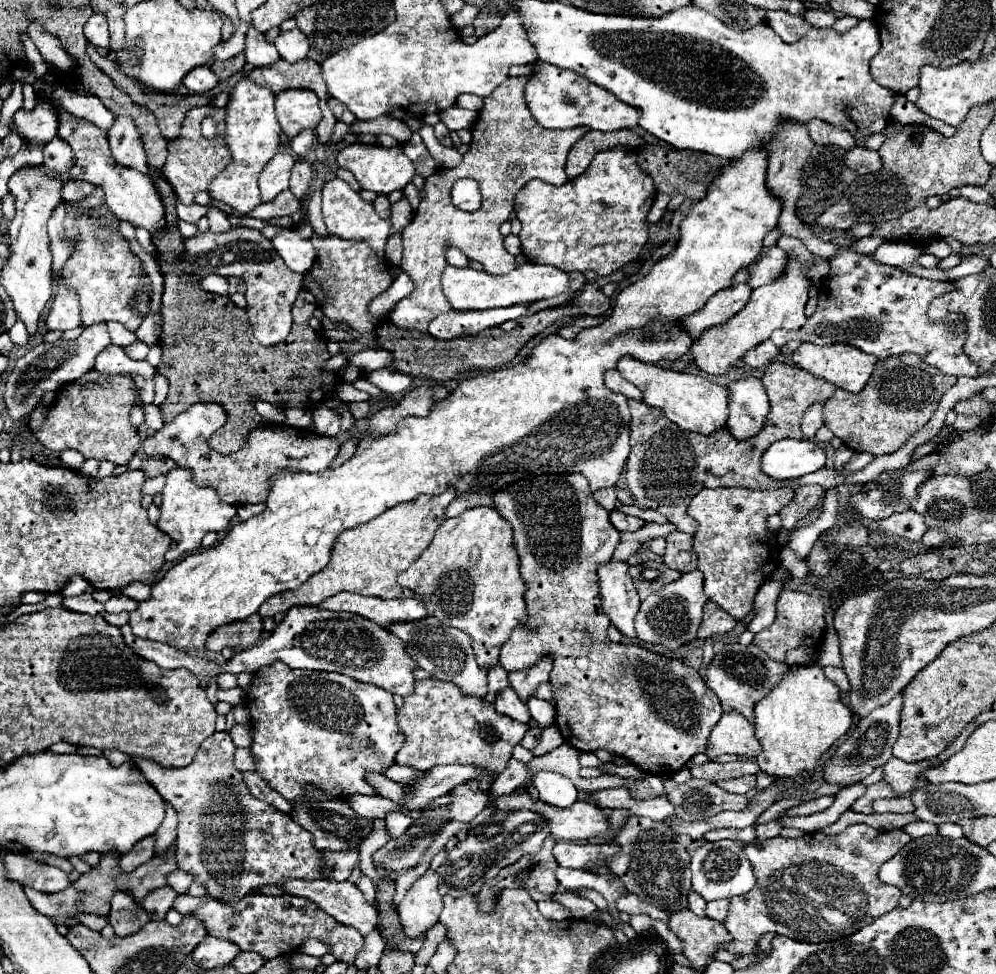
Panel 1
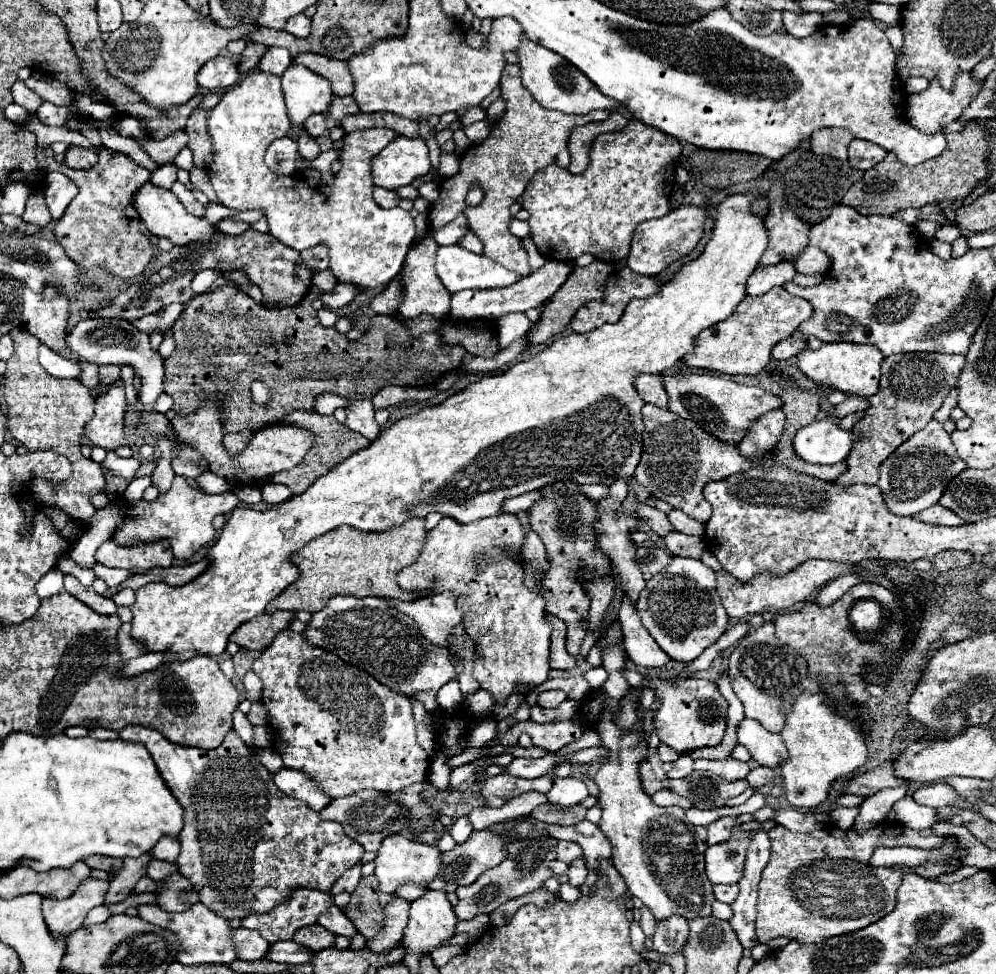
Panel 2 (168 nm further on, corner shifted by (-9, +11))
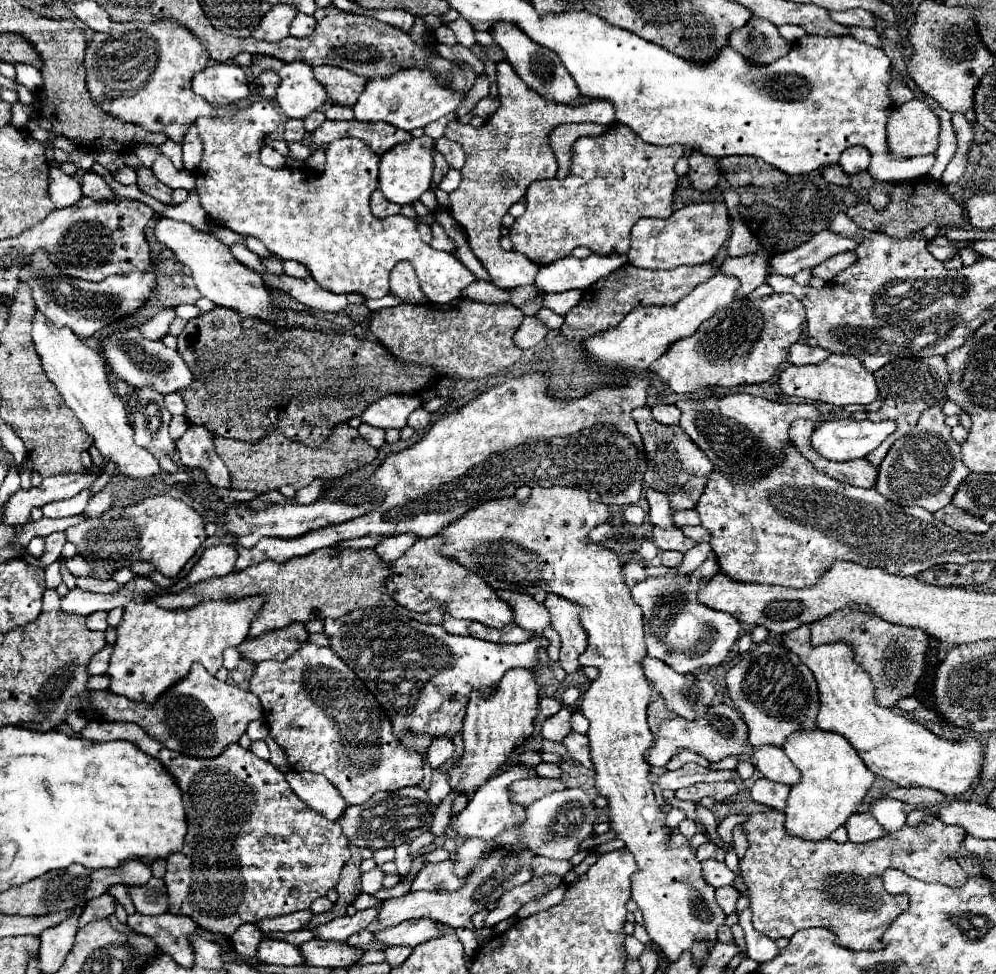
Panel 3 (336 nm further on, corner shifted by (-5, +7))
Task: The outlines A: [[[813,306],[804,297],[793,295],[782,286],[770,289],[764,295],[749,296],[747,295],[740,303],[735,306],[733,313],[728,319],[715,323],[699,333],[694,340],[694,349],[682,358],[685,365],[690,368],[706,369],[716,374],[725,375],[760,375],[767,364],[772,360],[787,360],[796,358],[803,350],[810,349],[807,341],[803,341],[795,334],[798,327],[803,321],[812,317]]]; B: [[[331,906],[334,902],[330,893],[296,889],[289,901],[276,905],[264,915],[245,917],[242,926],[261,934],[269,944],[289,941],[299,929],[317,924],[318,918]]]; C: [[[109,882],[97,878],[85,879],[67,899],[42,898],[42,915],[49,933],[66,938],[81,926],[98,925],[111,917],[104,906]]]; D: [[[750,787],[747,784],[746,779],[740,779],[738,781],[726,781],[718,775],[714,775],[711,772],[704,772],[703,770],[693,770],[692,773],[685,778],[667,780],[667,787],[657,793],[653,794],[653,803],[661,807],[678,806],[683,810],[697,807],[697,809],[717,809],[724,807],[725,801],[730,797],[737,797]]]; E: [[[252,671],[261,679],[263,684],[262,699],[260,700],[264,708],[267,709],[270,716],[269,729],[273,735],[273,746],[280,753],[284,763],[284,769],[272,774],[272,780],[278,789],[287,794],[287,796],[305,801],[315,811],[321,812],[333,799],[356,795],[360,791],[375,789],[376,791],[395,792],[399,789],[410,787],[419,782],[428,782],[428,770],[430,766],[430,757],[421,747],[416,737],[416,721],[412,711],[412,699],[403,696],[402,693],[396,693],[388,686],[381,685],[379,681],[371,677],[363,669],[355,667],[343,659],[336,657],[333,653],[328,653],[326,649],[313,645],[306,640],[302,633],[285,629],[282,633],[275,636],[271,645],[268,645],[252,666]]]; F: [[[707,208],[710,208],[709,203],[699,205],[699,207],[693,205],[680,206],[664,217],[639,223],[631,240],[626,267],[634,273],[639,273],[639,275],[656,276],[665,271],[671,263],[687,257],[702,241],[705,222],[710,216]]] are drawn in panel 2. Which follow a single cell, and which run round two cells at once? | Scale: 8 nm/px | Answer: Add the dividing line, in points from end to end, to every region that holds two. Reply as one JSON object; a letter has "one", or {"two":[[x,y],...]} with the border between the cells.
{"A":{"two":[[794,335],[784,338],[772,349],[772,359]]},"B":"one","C":{"two":[[103,905],[98,904],[95,906],[84,917],[83,925]]},"D":{"two":[[666,787],[690,800],[694,805]]},"E":{"two":[[285,768],[299,768],[314,780],[332,799]]},"F":"one"}

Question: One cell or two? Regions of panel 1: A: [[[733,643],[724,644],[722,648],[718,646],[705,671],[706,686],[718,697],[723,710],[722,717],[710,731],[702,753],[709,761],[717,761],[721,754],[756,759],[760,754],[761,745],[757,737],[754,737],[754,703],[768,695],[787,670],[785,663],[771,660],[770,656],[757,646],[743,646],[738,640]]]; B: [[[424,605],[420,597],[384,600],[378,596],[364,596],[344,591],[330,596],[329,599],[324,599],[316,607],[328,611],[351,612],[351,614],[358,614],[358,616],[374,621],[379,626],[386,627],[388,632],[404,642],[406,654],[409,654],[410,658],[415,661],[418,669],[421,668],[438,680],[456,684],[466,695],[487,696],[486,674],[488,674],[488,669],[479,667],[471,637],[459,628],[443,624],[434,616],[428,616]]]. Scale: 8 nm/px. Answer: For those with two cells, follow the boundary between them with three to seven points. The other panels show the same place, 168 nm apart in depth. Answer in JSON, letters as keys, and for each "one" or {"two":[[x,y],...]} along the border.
{"A":{"two":[[723,712],[726,710],[737,710],[752,722]]},"B":{"two":[[427,616],[420,619],[395,622],[386,627]]}}

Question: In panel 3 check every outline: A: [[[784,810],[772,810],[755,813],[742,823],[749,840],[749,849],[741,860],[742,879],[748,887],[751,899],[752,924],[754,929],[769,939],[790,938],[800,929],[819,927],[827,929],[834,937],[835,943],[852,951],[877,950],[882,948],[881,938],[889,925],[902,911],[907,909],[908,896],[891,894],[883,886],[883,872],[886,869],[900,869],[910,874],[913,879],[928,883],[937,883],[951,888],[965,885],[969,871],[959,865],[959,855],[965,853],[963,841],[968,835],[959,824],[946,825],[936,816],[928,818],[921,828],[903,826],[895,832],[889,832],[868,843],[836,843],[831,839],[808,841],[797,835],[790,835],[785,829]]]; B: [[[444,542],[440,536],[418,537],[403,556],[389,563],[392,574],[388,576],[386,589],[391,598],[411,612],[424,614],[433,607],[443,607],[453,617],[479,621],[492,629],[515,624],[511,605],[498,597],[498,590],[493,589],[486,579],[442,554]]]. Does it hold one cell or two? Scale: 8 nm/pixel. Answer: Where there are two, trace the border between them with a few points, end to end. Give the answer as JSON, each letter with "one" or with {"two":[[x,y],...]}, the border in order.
{"A":"one","B":"one"}

